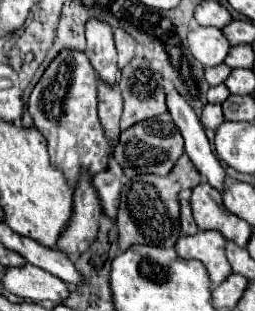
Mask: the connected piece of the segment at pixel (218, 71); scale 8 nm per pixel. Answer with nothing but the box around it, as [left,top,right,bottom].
[205,65,231,85]

